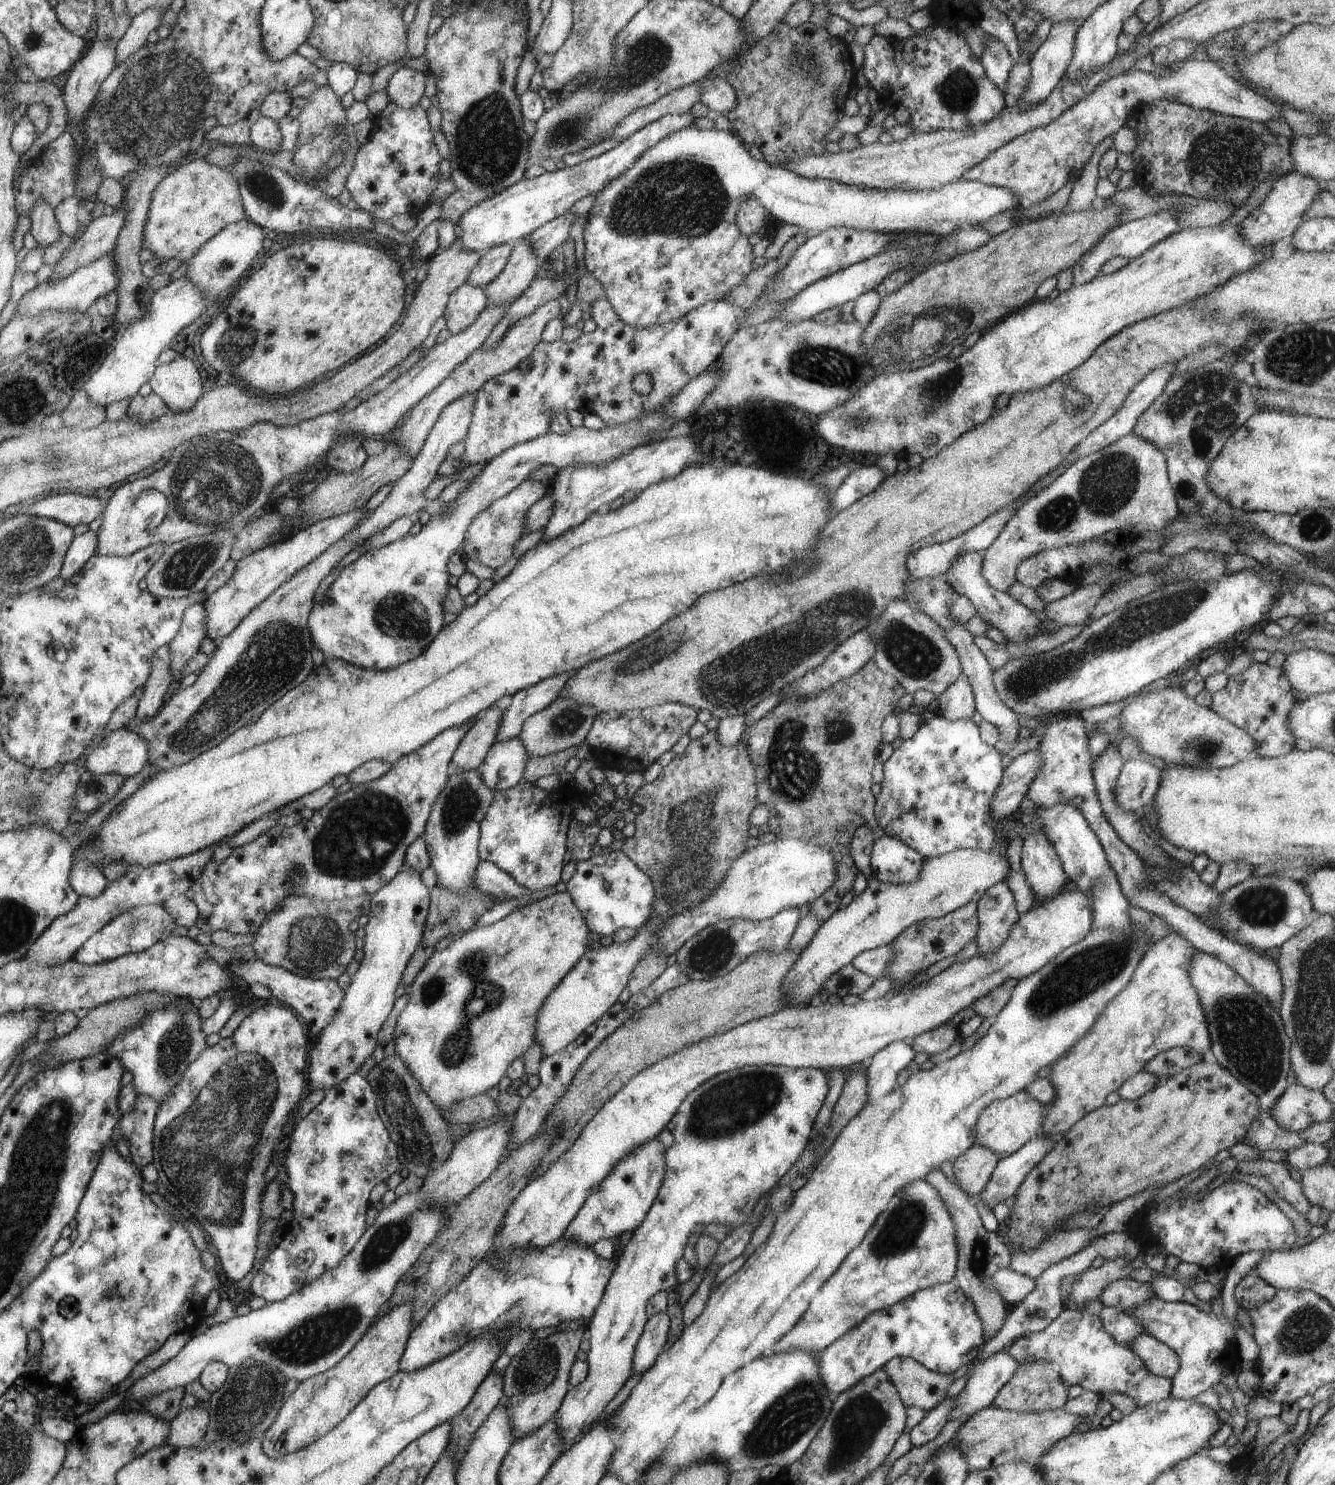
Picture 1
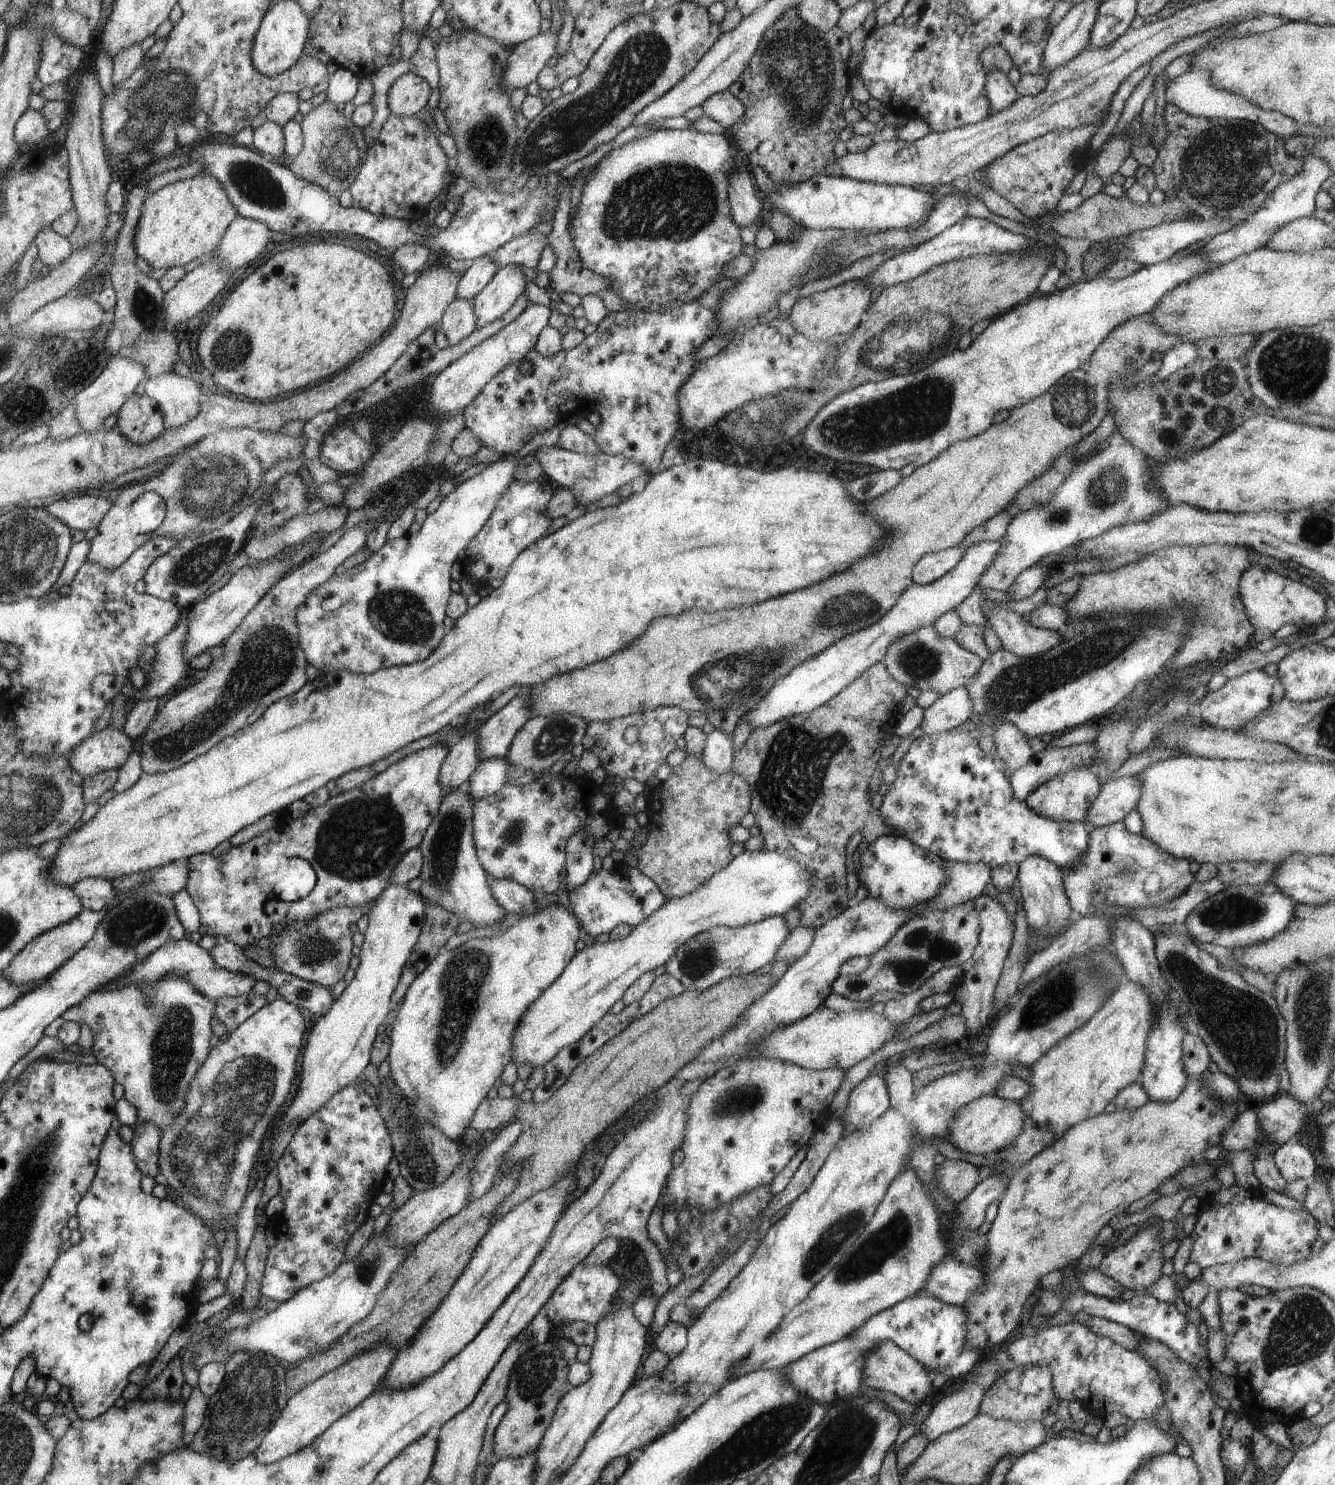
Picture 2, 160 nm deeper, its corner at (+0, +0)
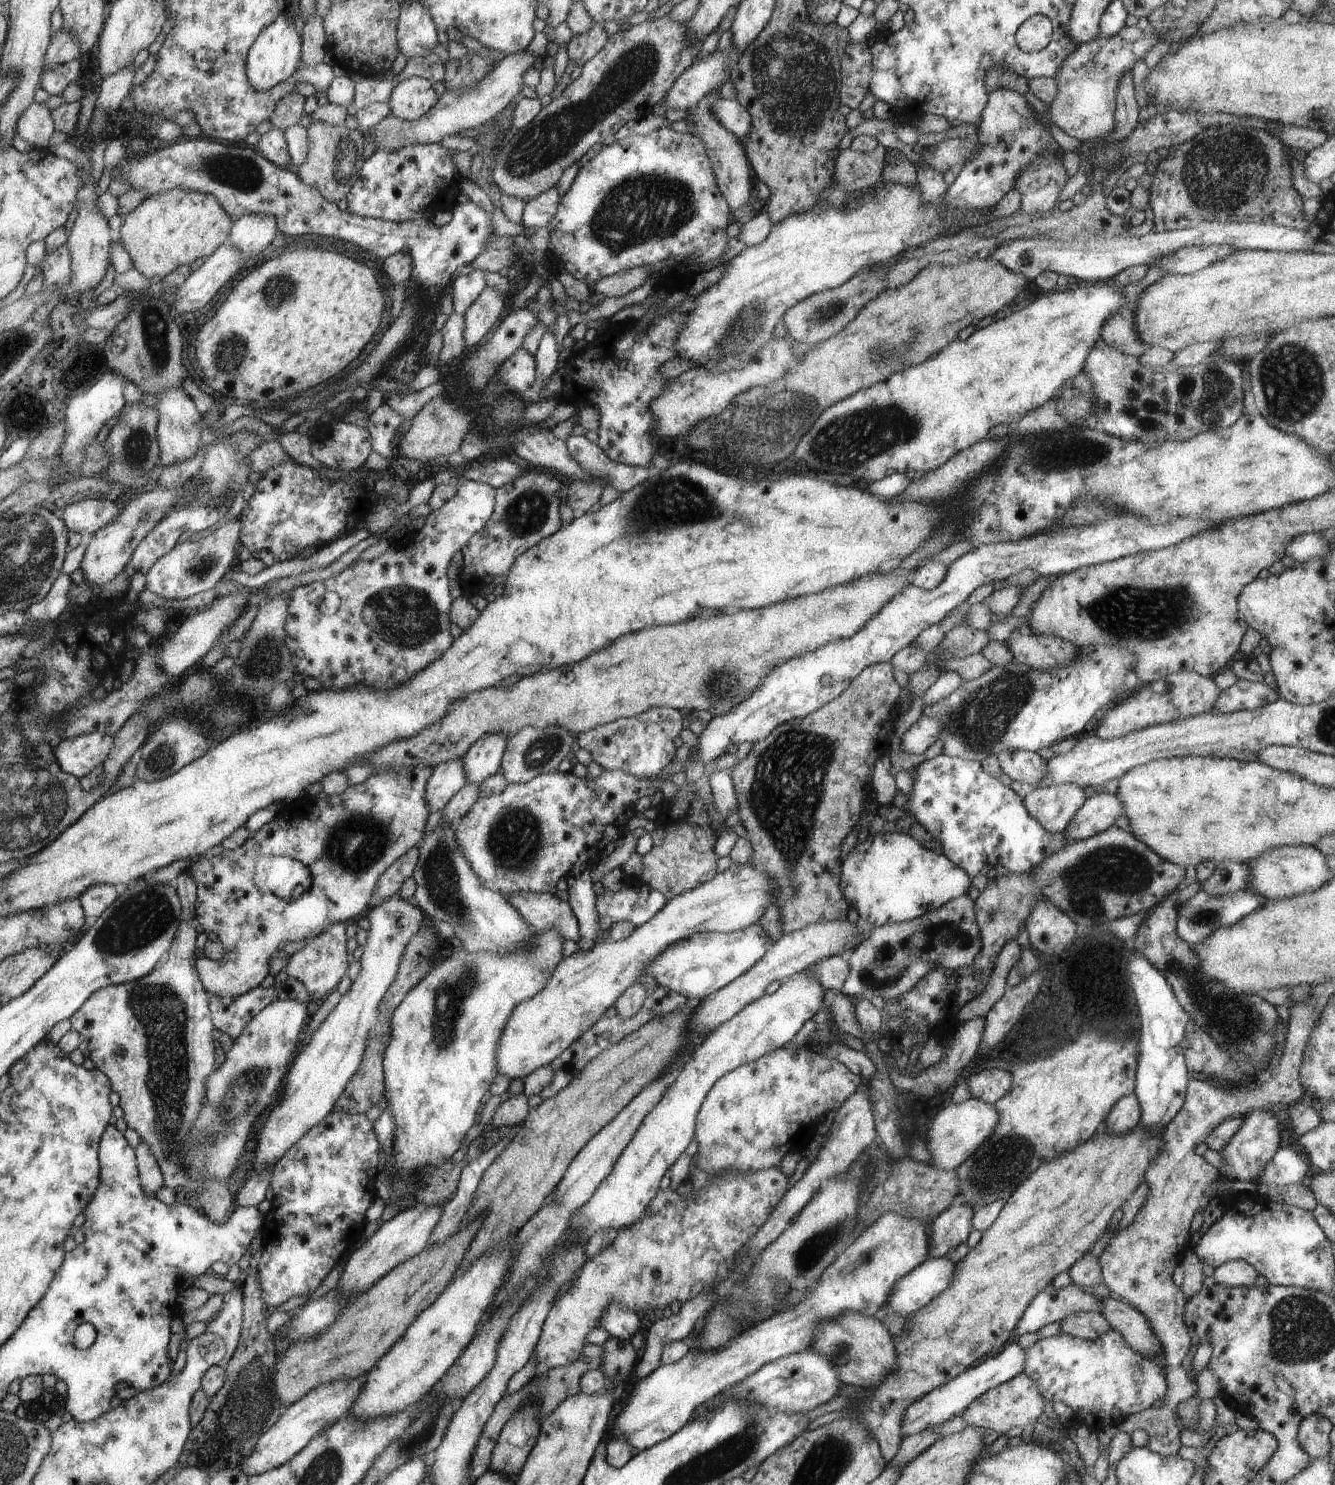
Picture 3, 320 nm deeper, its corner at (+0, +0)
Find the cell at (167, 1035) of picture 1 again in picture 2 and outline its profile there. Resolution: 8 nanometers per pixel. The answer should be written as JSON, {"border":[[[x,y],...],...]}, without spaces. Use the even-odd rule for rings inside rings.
{"border":[[[172,971],[153,983],[137,982],[122,985],[121,988],[108,986],[98,989],[80,1005],[66,1011],[62,1018],[91,1028],[93,1044],[89,1052],[113,1074],[118,1084],[122,1084],[123,1098],[137,1110],[136,1122],[151,1123],[162,1132],[183,1112],[189,1086],[211,1052],[210,1022],[214,1009],[214,1002],[208,1000],[192,981],[180,971]]]}

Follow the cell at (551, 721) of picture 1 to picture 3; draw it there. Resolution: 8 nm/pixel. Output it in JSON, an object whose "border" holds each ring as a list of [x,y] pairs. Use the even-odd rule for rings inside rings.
{"border":[[[556,724],[544,730],[527,726],[507,740],[499,772],[509,783],[527,783],[539,774],[556,771],[574,740],[576,735]]]}

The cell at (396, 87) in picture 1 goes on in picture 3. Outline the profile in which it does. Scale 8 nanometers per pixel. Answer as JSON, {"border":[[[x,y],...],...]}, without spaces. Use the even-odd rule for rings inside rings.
{"border":[[[410,77],[396,85],[388,104],[391,114],[405,121],[422,118],[438,100],[429,80]]]}

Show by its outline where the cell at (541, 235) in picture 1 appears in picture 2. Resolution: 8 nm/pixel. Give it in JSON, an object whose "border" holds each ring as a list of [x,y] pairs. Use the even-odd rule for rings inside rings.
{"border":[[[544,228],[531,229],[522,236],[503,245],[488,256],[497,264],[499,269],[508,265],[538,268],[538,261],[545,246],[549,244],[547,230]]]}

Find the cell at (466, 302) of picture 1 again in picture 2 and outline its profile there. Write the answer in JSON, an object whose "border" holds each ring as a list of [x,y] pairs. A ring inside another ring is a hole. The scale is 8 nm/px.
{"border":[[[456,298],[441,321],[439,330],[448,338],[449,346],[463,342],[477,329],[473,301]]]}

